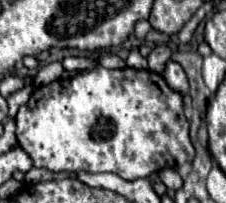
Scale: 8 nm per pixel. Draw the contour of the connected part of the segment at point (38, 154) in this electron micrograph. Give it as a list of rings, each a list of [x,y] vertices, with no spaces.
[[[102,66],[90,70],[90,72],[84,72],[84,74],[78,74],[74,78],[66,78],[66,80],[52,80],[50,84],[44,84],[44,86],[36,86],[34,92],[30,94],[30,100],[20,106],[18,114],[16,114],[16,140],[20,144],[20,148],[32,158],[32,164],[36,168],[46,168],[46,170],[52,170],[52,172],[114,172],[126,180],[136,180],[136,178],[146,178],[150,176],[152,172],[158,172],[162,168],[174,168],[178,170],[182,164],[186,162],[192,162],[194,160],[194,146],[190,142],[190,124],[184,116],[184,106],[182,106],[182,94],[174,92],[166,80],[156,74],[156,72],[150,72],[150,80],[144,82],[140,76],[136,76],[134,80],[126,80],[120,76],[120,72],[114,72],[114,70],[106,70]]]

